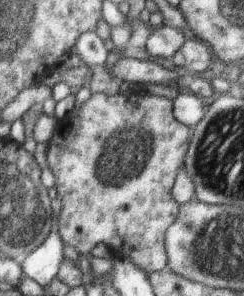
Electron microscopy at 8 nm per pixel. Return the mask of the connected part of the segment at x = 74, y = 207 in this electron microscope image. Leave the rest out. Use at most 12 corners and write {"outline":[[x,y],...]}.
{"outline":[[96,93],[57,122],[59,235],[166,268],[192,136],[169,98]]}

